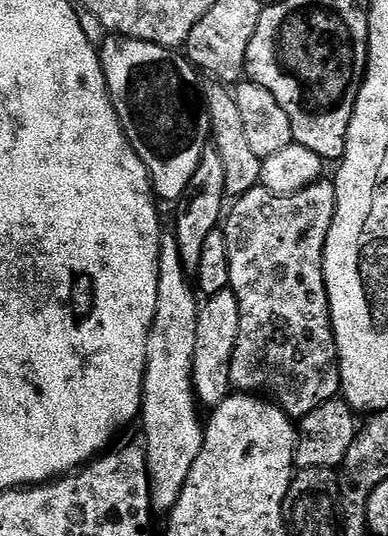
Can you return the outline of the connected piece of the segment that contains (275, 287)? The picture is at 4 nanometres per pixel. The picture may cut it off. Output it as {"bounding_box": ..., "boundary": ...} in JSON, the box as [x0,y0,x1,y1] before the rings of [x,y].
{"bounding_box":[222,181,340,420],"boundary":[[[335,181],[313,182],[312,185],[293,194],[275,194],[266,187],[257,185],[231,203],[230,209],[222,222],[222,229],[226,236],[226,248],[230,252],[230,280],[228,284],[234,292],[234,296],[238,296],[238,312],[240,313],[238,340],[230,364],[232,390],[236,392],[259,392],[261,395],[271,396],[293,420],[305,418],[307,414],[314,412],[314,408],[326,404],[340,394],[340,354],[336,350],[336,337],[332,331],[332,317],[330,316],[330,304],[328,303],[328,289],[324,279],[324,245],[326,244],[326,236],[330,232],[330,224],[334,220],[335,211]]]}

